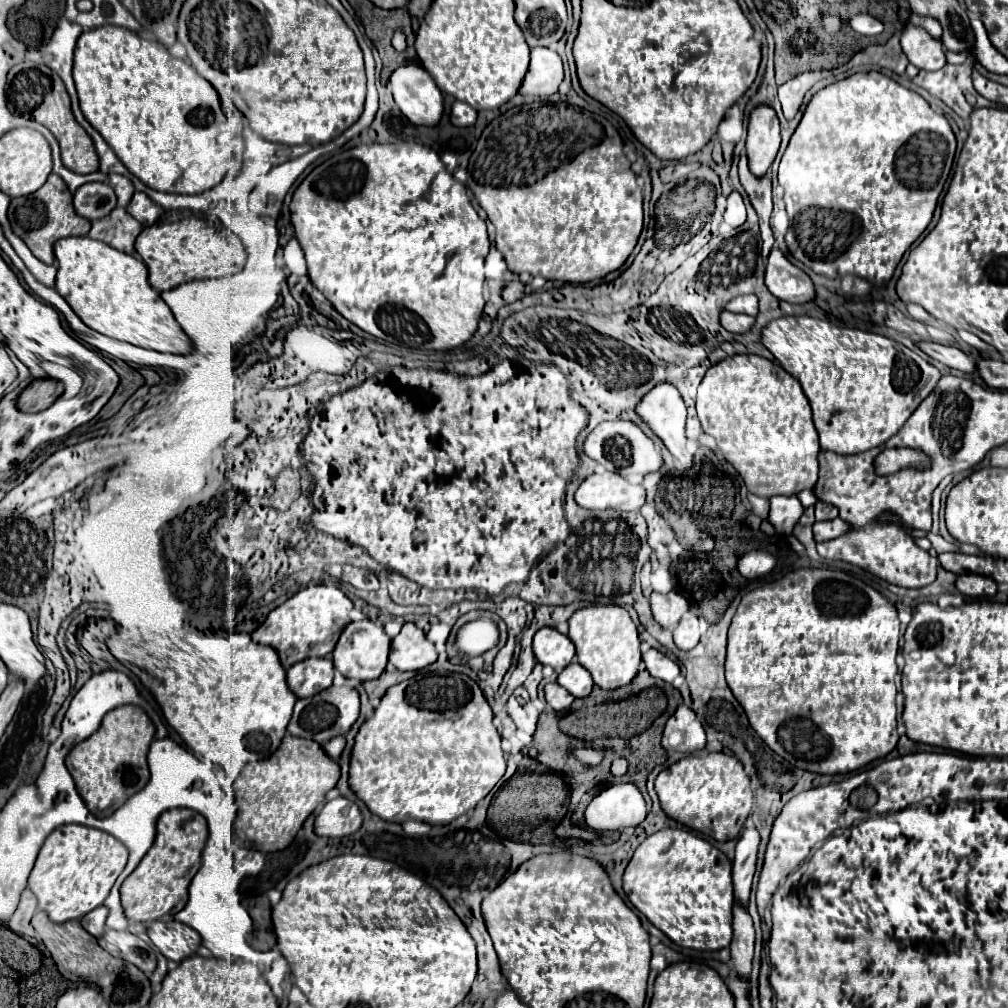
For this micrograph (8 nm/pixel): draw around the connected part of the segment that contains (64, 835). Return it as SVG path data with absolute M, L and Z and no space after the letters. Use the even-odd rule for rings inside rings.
M66 824L46 838L30 874L28 888L38 898L38 908L44 910L52 922L76 920L104 904L126 860L126 846L112 834L82 824Z

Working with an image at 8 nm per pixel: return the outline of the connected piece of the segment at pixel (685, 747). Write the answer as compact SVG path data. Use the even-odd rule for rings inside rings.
M680 706L666 722L662 734L662 748L666 752L692 754L696 750L702 750L704 746L706 746L706 734L700 720L690 708Z

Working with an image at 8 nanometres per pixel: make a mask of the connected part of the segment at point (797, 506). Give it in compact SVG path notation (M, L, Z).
M774 496L774 498L770 498L768 520L774 528L788 528L788 534L792 534L792 528L796 526L802 512L804 512L804 506L798 500L798 496Z

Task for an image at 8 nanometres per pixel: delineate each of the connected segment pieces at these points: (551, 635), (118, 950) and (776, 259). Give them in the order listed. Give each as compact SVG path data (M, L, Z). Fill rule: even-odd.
M540 628L534 634L532 650L540 664L552 666L556 672L564 670L574 658L574 644L554 628Z
M106 930L106 934L98 940L98 944L106 952L110 952L112 956L136 964L148 976L156 968L156 952L154 952L154 946L148 944L148 942L144 942L142 938L138 938L136 934L132 934L128 930L124 930L124 932Z
M772 248L768 258L766 286L778 300L790 304L806 304L816 298L810 276L794 266L778 248Z

